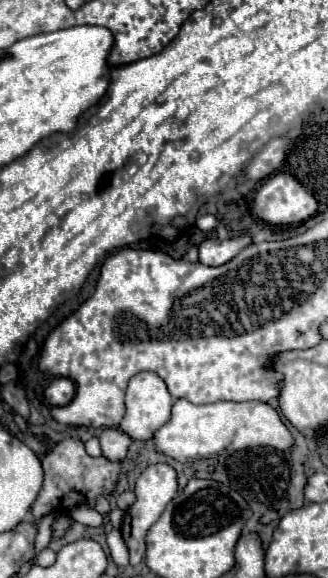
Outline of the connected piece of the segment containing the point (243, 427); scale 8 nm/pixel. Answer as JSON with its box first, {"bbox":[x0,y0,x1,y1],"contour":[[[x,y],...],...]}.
{"bbox":[151,398,293,464],"contour":[[[185,398],[175,400],[169,422],[163,424],[151,440],[155,442],[157,452],[183,464],[211,458],[227,448],[241,450],[253,446],[271,446],[275,450],[287,450],[293,446],[293,436],[281,422],[277,410],[265,402],[215,402],[197,406]]]}

